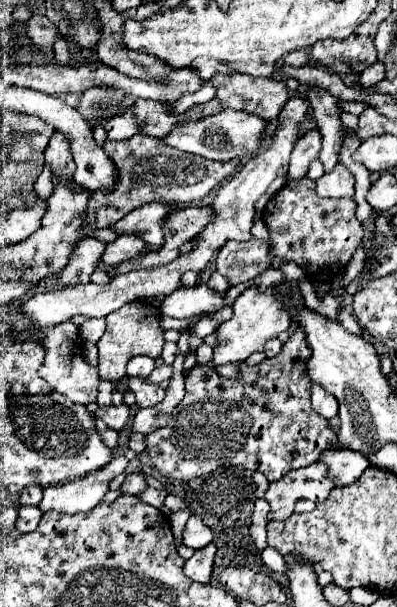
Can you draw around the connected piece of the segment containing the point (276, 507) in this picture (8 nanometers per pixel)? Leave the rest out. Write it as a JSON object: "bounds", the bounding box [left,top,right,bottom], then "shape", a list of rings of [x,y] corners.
{"bounds":[265,461,333,521],"shape":[[[317,461],[313,465],[295,469],[293,473],[287,473],[281,481],[269,485],[265,493],[265,501],[271,507],[267,519],[287,521],[289,515],[293,515],[297,499],[311,499],[315,503],[321,503],[329,497],[331,489],[333,483],[327,479],[325,463]]]}

